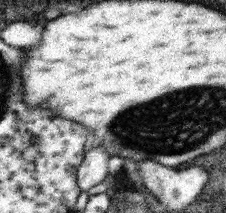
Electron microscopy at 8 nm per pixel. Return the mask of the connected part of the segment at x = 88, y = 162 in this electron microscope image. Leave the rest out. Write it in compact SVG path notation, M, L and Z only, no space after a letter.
M95 144L83 155L75 173L79 191L87 192L109 175L106 166L109 157L109 153L103 147Z

